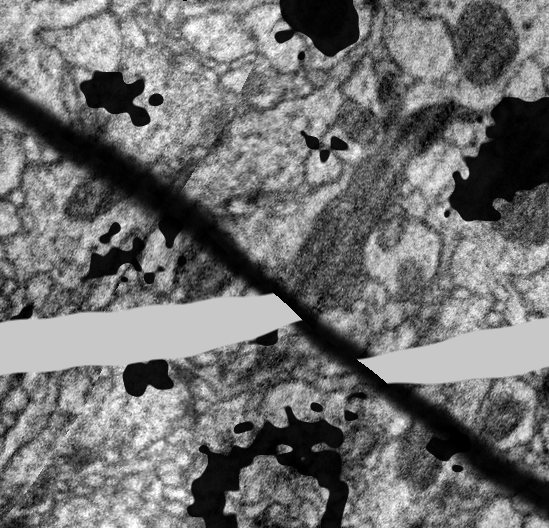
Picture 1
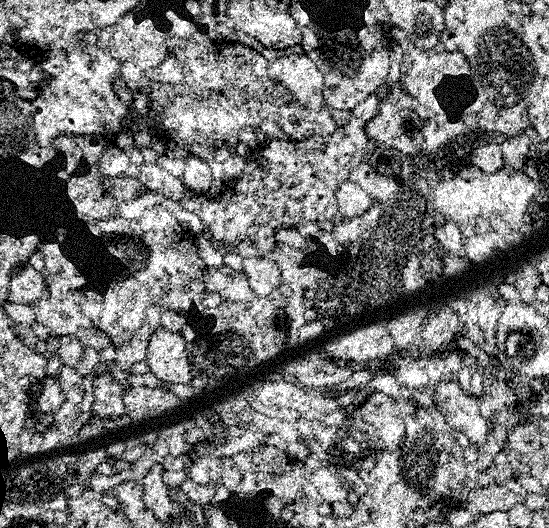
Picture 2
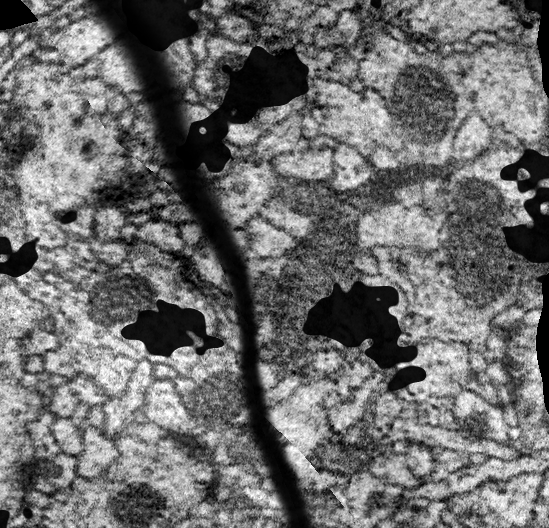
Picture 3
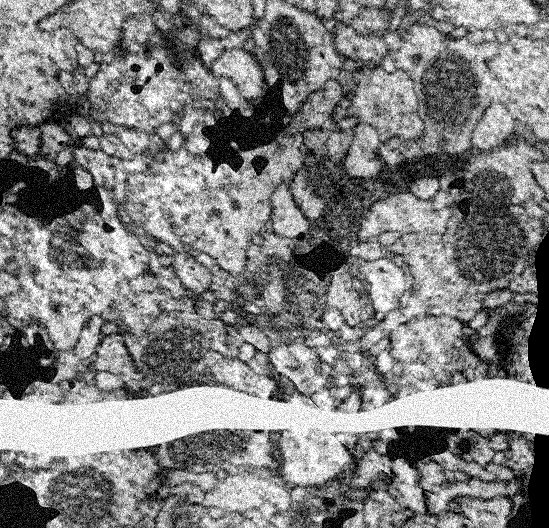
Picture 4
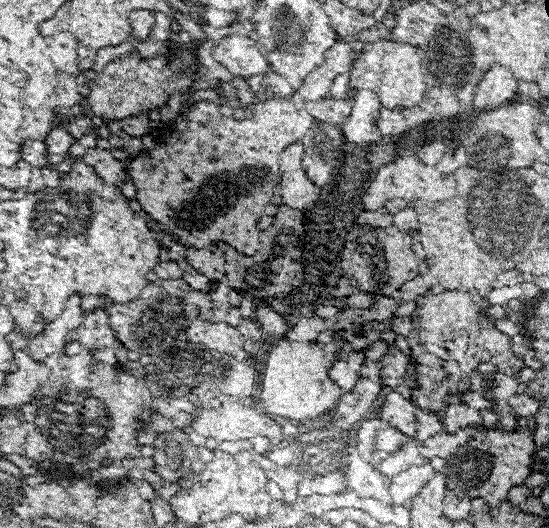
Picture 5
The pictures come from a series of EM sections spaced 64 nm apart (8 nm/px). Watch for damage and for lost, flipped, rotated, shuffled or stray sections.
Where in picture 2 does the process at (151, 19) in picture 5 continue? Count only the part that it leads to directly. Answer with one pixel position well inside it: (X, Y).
(170, 72)

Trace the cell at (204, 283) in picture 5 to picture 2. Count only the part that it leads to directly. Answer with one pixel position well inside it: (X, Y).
(234, 285)

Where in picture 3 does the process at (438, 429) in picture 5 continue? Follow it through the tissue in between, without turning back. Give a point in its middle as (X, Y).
(420, 461)

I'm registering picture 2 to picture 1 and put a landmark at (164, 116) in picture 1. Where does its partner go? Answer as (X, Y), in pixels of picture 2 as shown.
(222, 101)

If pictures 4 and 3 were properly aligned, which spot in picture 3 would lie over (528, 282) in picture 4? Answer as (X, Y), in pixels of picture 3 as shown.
(531, 299)

